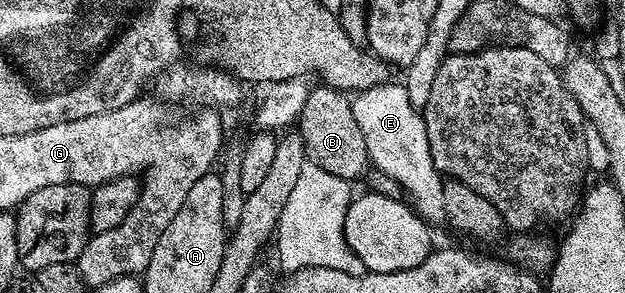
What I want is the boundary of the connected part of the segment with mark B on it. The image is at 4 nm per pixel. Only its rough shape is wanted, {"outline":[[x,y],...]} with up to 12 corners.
{"outline":[[312,86],[297,130],[307,159],[348,181],[367,171],[351,99]]}

